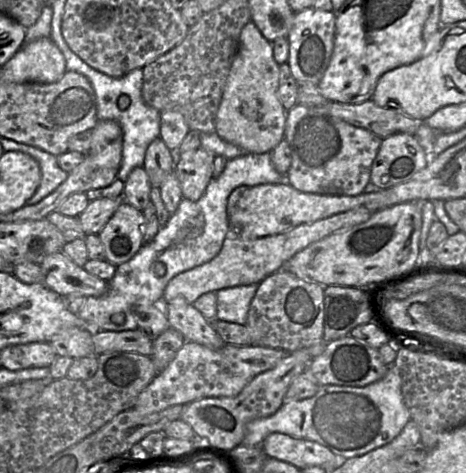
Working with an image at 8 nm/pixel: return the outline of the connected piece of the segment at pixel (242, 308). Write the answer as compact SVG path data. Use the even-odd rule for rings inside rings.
M259 283L221 289L217 294L216 319L245 325Z

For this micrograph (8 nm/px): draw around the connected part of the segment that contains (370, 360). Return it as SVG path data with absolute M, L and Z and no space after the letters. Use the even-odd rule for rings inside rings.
M347 335L329 342L325 351L312 359L305 371L311 374L319 386L364 387L382 379L388 369L389 366L383 362L378 349Z

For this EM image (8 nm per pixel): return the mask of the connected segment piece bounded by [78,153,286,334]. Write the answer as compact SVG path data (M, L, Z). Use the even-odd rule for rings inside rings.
M270 153L244 154L227 161L225 169L217 178L212 178L204 194L197 201L183 198L176 210L170 215L167 224L160 228L153 240L143 244L141 249L127 262L116 267L115 275L108 281L108 290L102 296L88 296L78 312L78 316L87 324L86 330L94 334L99 331L126 331L138 329L138 324L133 314L134 305L157 305L163 300L164 290L169 281L176 275L205 264L220 252L224 239L229 235L229 217L227 215L227 201L231 192L238 186L256 186L260 184L278 184L286 180L286 176L274 168ZM123 313L125 320L122 324L115 324L111 316Z

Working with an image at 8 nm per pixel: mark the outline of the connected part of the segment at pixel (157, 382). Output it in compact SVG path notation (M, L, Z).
M186 341L168 366L153 378L139 394L134 408L141 414L162 411L174 405L186 405L208 397L234 397L258 374L274 368L288 354L264 346L226 344L219 350Z

